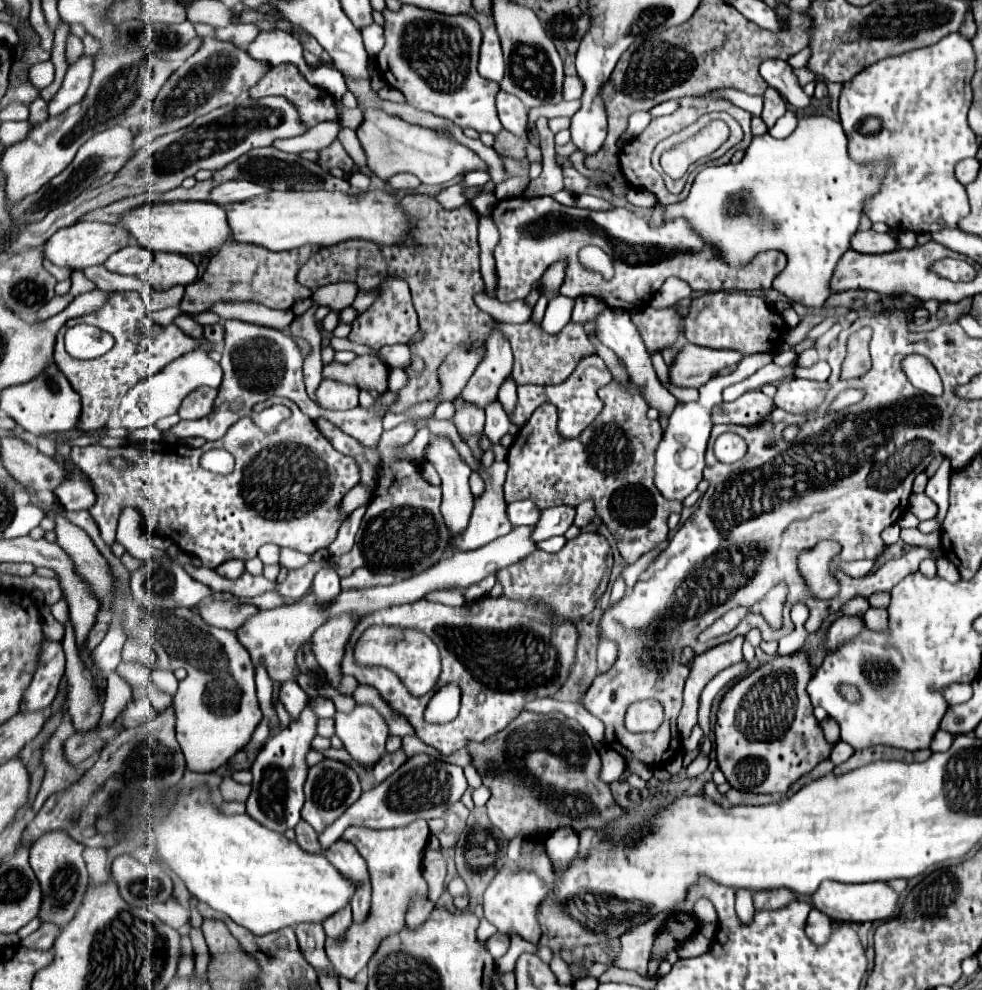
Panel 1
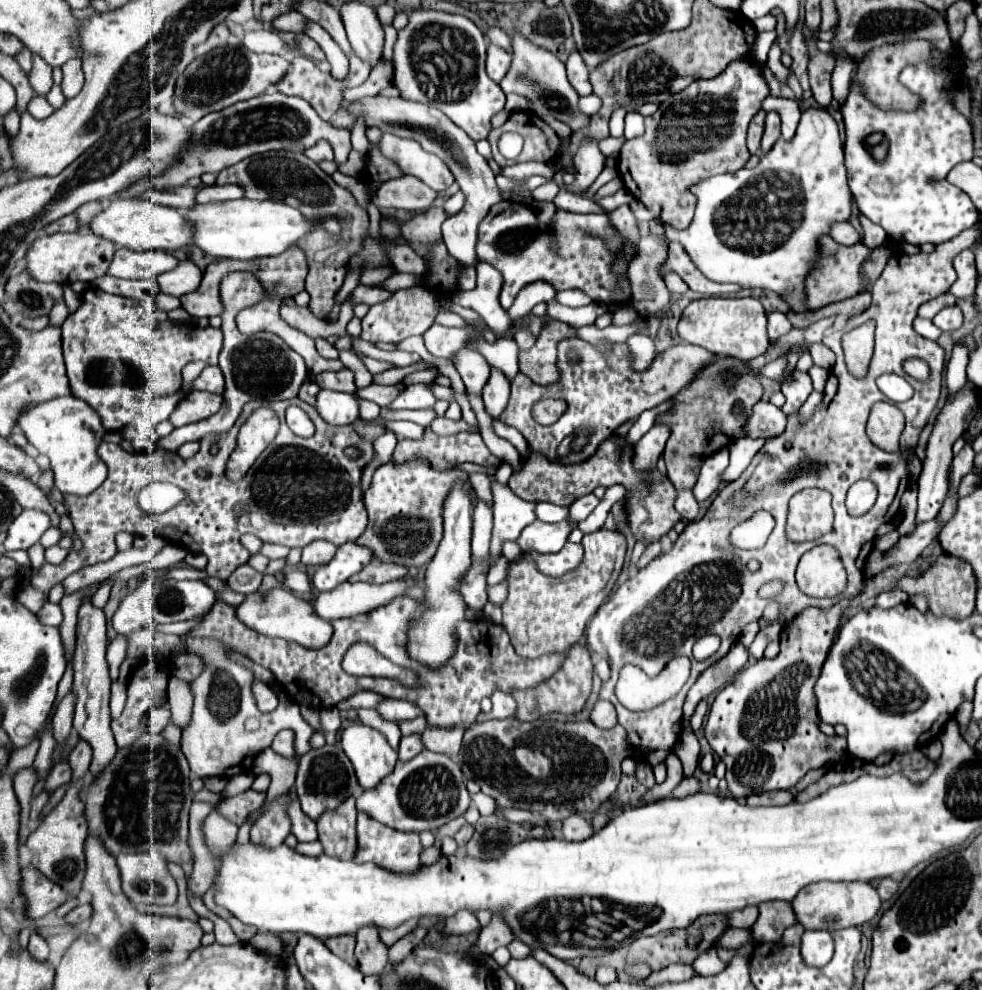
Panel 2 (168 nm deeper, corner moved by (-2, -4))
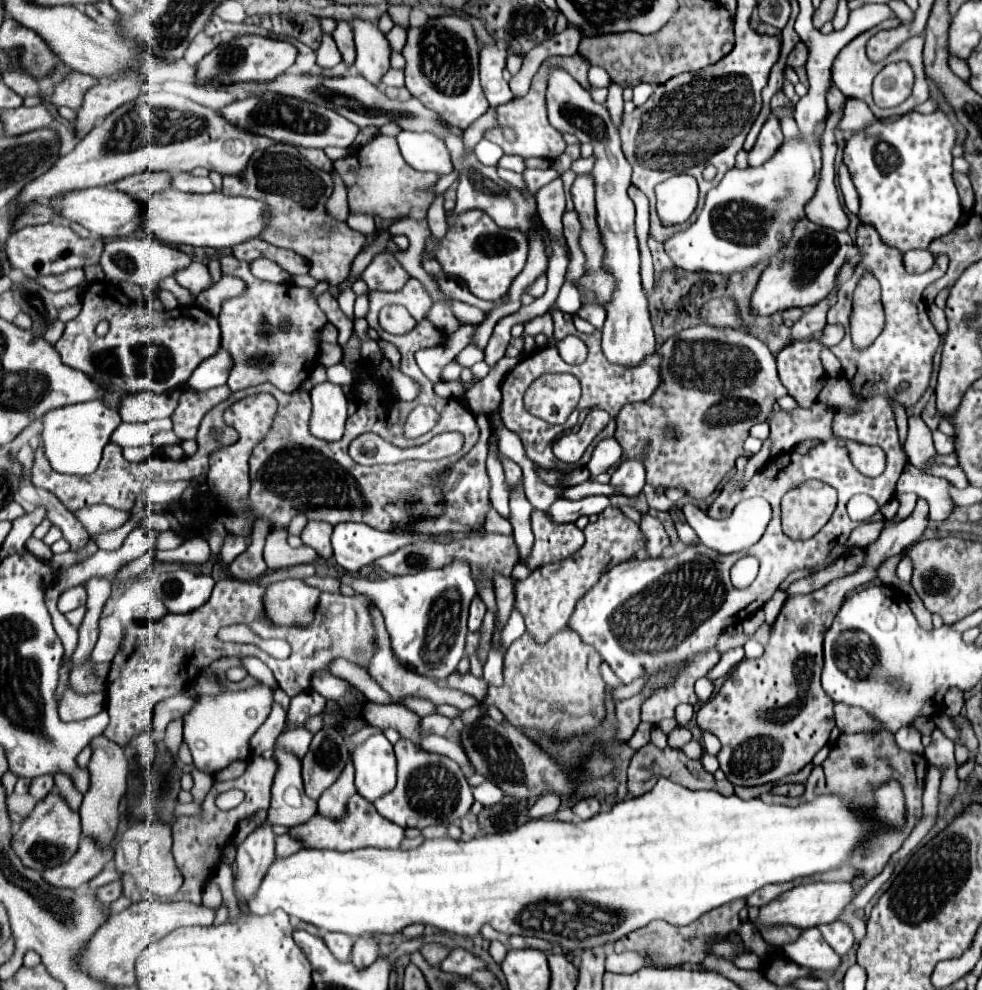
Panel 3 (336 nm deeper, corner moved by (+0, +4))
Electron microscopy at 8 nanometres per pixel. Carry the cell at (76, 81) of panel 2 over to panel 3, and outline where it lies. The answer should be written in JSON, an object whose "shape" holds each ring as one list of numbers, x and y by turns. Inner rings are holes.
{"shape":[[70,71,58,85,52,97,48,97,56,107,66,105,70,109,78,107,78,103,82,103,82,91,86,91,88,87,92,87,94,83,98,83,98,79,94,79,92,75,86,73,78,73,78,71]]}

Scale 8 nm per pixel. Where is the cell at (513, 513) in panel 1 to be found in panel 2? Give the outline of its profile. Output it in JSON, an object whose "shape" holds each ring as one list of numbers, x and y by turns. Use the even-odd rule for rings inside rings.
{"shape":[[538,503,536,517,546,523,558,523,568,517,568,507,556,507,552,503]]}

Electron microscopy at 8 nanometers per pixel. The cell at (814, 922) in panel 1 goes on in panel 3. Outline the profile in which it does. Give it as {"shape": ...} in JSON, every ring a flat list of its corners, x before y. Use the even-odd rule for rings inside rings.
{"shape":[[818,927,804,929,802,935,794,943,784,945,782,951,798,965,810,967,814,971,834,971,840,961,834,949,824,941]]}

